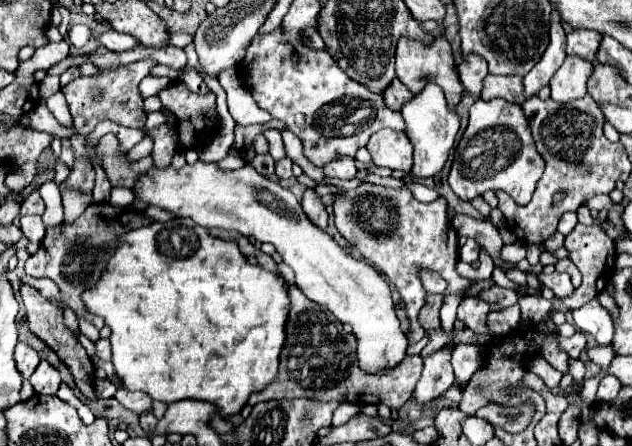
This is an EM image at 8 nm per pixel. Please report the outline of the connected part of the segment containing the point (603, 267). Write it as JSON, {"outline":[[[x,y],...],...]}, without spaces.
{"outline":[[[576,225],[574,231],[570,235],[566,235],[566,243],[564,247],[570,251],[570,261],[578,267],[578,271],[582,273],[582,285],[574,291],[572,297],[562,299],[562,303],[568,309],[578,309],[584,303],[588,303],[592,297],[600,295],[606,289],[606,283],[610,283],[612,275],[614,275],[614,265],[616,265],[616,251],[614,251],[614,241],[604,233],[604,229],[600,229],[598,225]]]}

